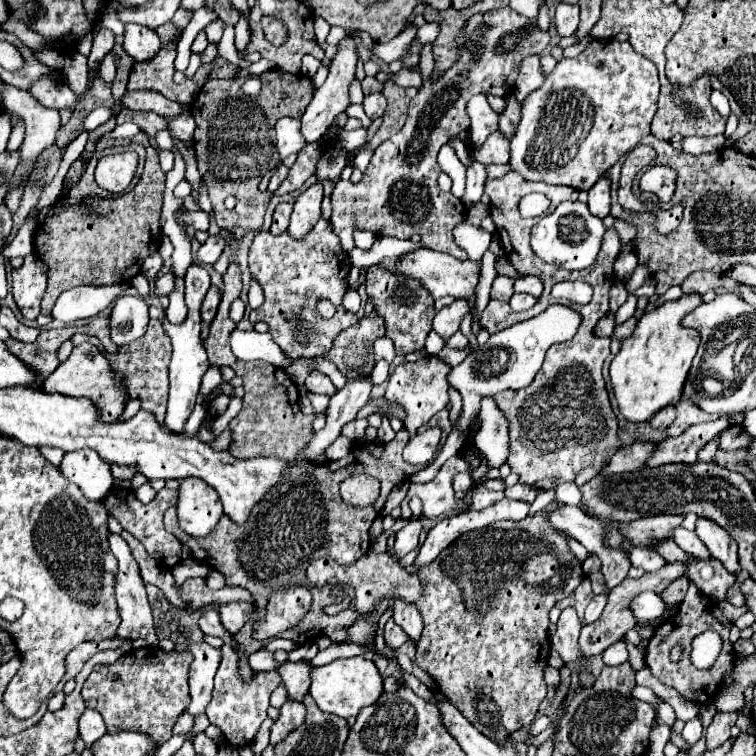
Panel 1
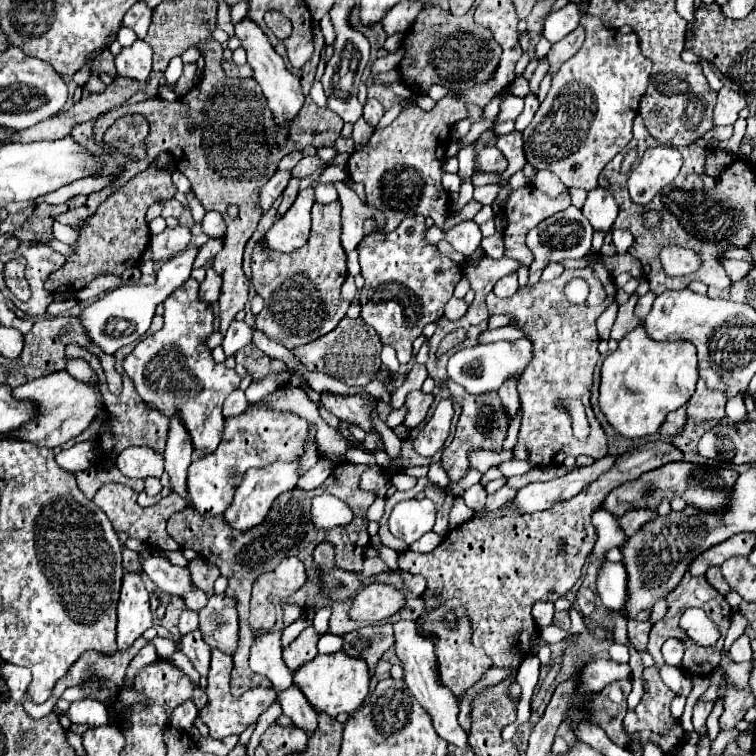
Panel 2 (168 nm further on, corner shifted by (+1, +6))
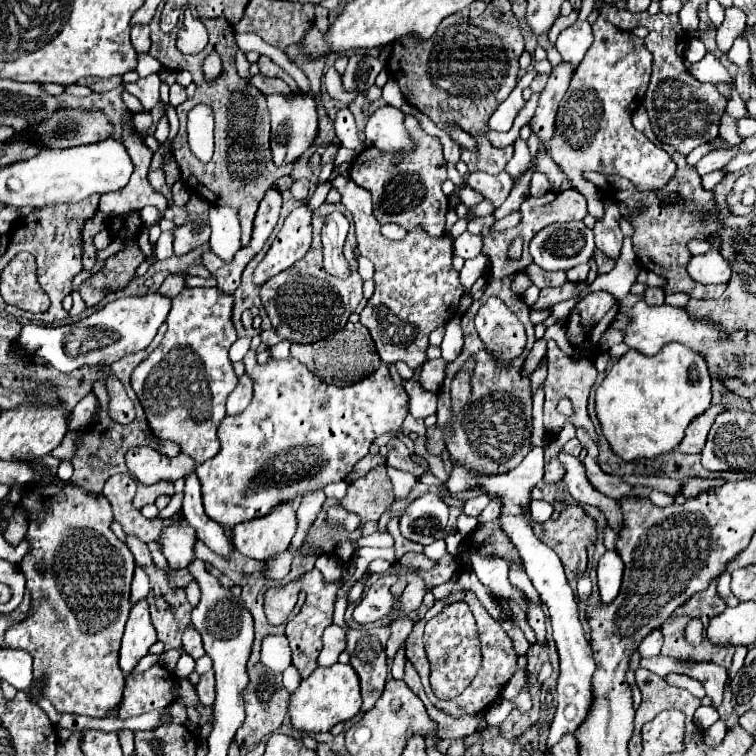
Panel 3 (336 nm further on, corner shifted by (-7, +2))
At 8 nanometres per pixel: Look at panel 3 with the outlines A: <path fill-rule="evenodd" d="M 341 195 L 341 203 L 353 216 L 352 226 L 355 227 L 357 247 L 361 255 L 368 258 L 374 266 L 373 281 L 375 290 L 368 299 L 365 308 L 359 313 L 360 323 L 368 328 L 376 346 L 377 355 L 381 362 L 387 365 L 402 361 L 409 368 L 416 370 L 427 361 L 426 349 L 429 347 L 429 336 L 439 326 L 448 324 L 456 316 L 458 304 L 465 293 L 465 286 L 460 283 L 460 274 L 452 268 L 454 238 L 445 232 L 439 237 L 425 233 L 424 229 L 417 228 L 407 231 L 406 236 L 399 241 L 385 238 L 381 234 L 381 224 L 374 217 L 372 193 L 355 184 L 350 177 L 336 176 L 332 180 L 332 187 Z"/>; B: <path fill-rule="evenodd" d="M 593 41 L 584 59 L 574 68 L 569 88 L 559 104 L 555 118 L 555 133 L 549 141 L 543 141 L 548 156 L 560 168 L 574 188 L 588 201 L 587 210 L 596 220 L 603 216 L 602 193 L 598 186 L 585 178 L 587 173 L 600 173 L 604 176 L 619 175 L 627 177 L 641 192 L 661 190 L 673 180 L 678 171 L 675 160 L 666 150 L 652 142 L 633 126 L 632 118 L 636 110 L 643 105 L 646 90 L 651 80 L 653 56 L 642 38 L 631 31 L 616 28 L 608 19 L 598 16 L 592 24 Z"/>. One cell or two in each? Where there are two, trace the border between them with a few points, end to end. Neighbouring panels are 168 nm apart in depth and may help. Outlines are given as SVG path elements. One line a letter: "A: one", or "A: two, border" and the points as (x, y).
A: one
B: one

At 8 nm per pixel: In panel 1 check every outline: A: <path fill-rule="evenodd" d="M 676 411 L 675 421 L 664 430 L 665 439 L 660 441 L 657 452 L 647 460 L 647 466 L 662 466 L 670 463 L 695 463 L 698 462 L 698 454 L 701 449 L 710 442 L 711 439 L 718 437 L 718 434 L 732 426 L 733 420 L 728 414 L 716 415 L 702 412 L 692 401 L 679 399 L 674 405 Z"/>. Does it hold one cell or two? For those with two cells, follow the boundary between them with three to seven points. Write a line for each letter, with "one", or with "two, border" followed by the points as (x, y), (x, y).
A: two, border (718, 418), (693, 423), (680, 434), (666, 437)

